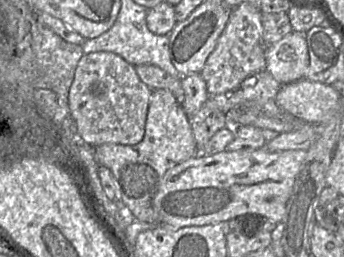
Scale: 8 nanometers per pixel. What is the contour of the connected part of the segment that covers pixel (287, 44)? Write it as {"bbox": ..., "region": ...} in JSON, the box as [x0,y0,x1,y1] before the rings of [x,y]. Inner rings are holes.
{"bbox":[266,31,309,85],"region":[[[293,31],[266,48],[266,68],[282,85],[304,78],[309,66],[306,32]]]}

